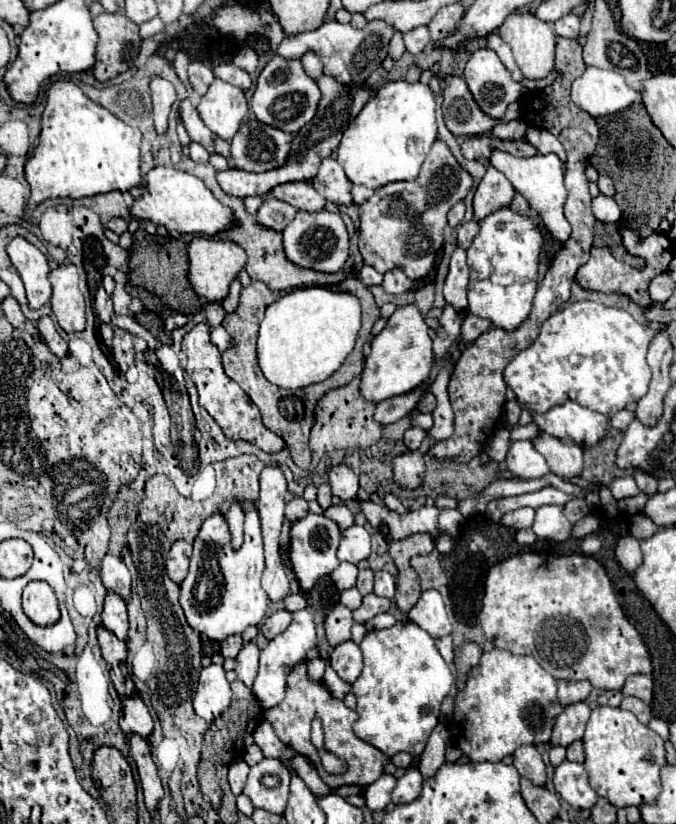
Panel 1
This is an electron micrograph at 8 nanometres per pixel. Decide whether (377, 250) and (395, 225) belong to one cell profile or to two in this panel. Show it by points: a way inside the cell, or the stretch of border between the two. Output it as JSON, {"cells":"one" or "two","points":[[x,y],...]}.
{"cells":"one","points":[[387,238]]}

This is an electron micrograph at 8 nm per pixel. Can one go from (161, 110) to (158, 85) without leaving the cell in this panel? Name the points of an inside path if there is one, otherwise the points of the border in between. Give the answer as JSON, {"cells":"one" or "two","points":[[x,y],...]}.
{"cells":"one","points":[[164,97]]}

